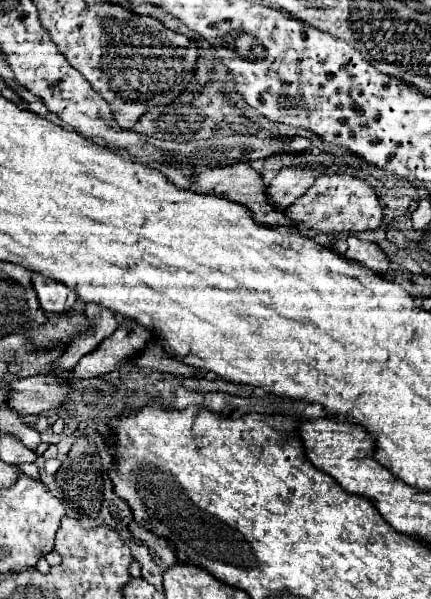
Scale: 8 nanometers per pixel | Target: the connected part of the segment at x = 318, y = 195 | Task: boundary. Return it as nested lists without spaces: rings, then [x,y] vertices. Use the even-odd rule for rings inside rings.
[[[346,174],[320,176],[292,206],[286,208],[286,218],[294,222],[300,234],[342,234],[352,236],[364,230],[374,230],[382,222],[382,206],[368,182]]]

